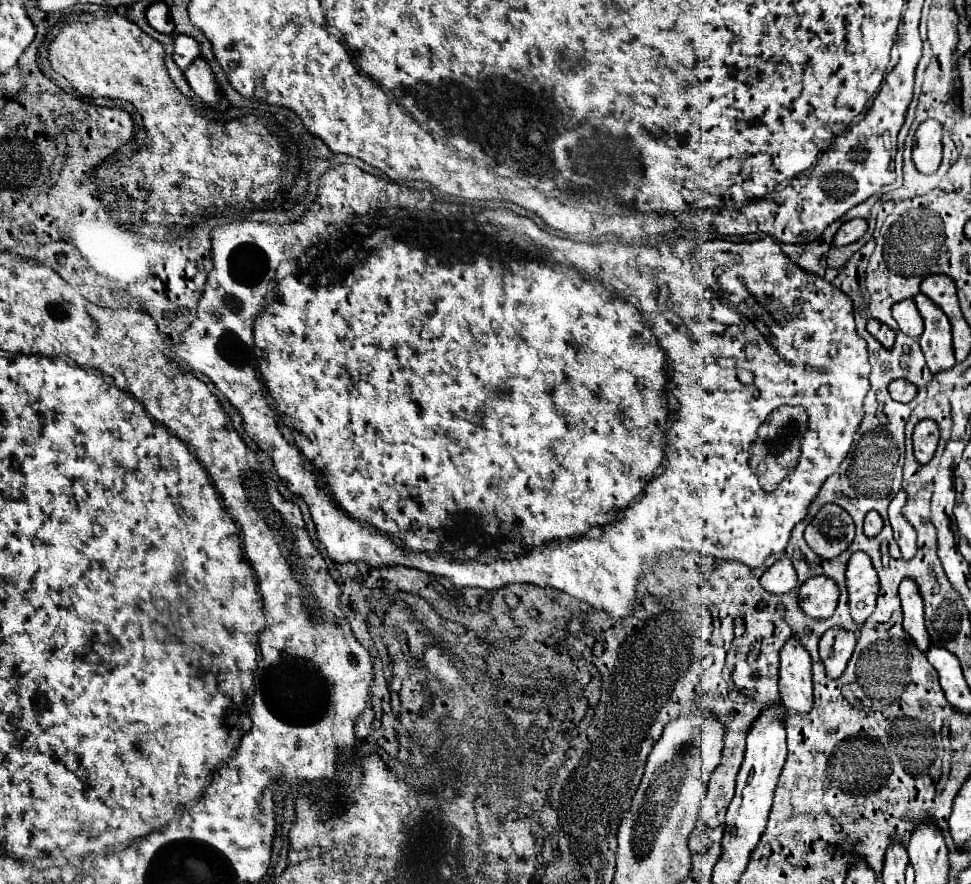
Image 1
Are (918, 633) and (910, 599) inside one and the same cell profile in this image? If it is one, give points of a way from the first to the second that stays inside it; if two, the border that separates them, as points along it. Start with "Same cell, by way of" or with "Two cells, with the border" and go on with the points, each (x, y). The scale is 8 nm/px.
Same cell, by way of (916, 616)

